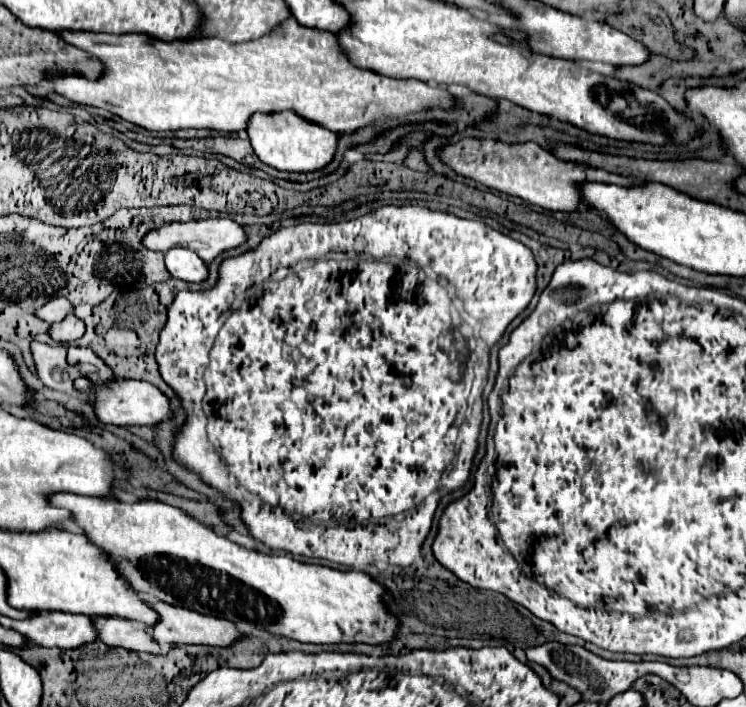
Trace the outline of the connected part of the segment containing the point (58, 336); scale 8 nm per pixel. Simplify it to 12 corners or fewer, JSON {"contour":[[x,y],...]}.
{"contour":[[75,314],[51,324],[55,342],[73,342],[85,334],[85,324]]}

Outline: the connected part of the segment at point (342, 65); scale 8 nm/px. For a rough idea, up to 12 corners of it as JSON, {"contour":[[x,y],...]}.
{"contour":[[293,16],[257,40],[61,30],[57,94],[155,130],[293,108],[351,132],[445,88],[357,68]]}

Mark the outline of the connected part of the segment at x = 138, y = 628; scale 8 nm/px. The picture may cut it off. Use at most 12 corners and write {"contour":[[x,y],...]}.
{"contour":[[91,618],[97,638],[113,648],[161,652],[143,624]]}

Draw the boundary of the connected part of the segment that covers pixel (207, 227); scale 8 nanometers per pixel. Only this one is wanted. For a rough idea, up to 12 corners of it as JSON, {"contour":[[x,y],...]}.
{"contour":[[231,218],[165,222],[141,242],[191,248],[205,262],[245,240]]}

